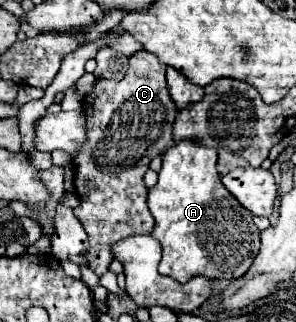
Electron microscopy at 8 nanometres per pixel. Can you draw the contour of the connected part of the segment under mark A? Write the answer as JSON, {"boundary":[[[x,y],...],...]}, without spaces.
{"boundary":[[[180,141],[164,153],[158,183],[148,191],[148,207],[156,219],[152,237],[162,245],[162,261],[158,269],[162,275],[172,277],[178,283],[188,283],[198,275],[206,279],[238,279],[250,269],[260,249],[260,231],[252,221],[252,213],[222,185],[220,173],[216,171],[216,159],[216,149],[206,149],[196,141]]]}

